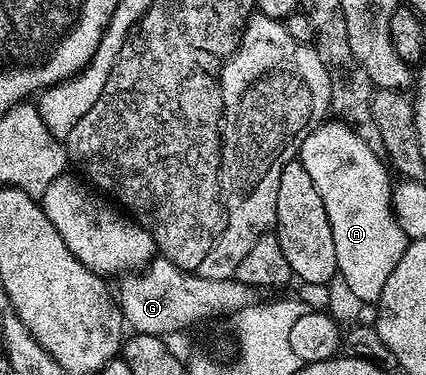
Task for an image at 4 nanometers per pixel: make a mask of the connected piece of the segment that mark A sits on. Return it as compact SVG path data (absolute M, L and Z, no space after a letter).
M339 119L325 120L318 126L302 143L298 160L318 187L318 195L322 195L322 207L326 207L326 219L330 219L334 235L338 274L364 303L379 301L390 271L398 267L410 240L392 211L394 181L388 178L389 166Z

